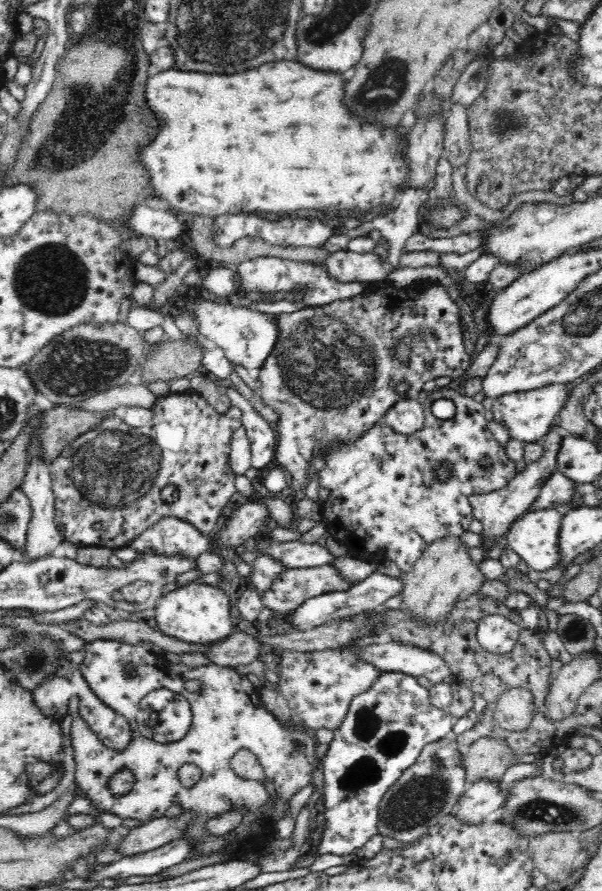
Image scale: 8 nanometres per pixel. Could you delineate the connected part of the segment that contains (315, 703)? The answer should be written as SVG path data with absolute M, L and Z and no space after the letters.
M352 637L346 645L313 651L292 651L273 648L279 670L279 690L292 710L293 720L306 729L334 730L342 724L352 698L370 689L383 673L376 665L362 659L358 638Z

